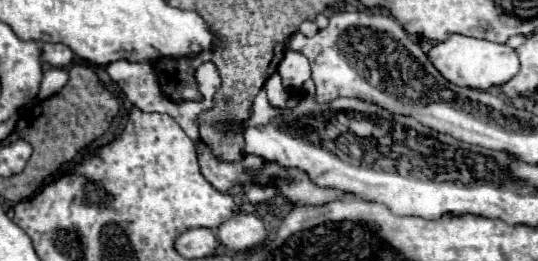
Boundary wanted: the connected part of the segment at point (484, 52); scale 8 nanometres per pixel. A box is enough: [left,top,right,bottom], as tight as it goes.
[428,34,520,90]

